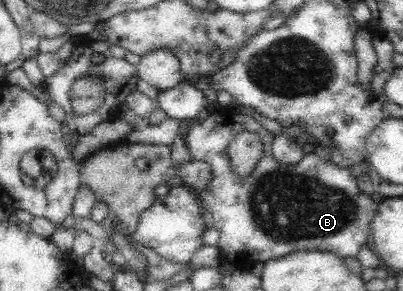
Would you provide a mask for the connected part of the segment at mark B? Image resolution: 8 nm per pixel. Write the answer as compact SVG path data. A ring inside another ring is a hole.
M229 106L219 107L215 114L202 123L195 123L187 131L185 144L191 153L191 157L207 163L211 166L213 177L205 189L199 191L202 203L213 214L212 228L219 232L216 246L219 248L220 257L232 269L246 270L258 261L266 261L283 257L287 253L299 250L319 250L335 253L340 258L356 257L363 246L369 246L371 242L371 222L378 211L378 203L363 193L357 186L356 177L351 174L349 168L339 167L325 159L321 155L309 153L296 165L279 163L272 154L272 142L274 135L257 120ZM247 130L255 132L263 141L264 153L261 159L255 163L253 173L249 173L245 179L240 179L232 173L231 162L227 156L227 149L231 139L235 139L236 133Z

